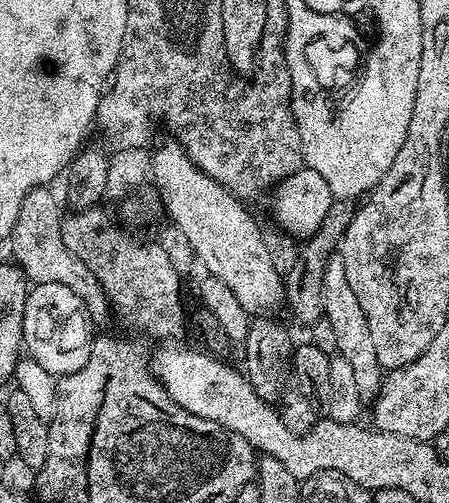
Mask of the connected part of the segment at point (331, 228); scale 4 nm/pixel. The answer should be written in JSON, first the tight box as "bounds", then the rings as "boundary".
{"bounds":[284,199,354,325],"boundary":[[[348,199],[333,200],[330,211],[326,211],[326,219],[322,219],[322,227],[303,242],[300,258],[289,267],[284,277],[284,298],[286,307],[292,311],[304,325],[312,325],[324,316],[324,271],[330,264],[328,256],[337,252],[340,236],[350,227],[350,219],[354,212],[354,205]]]}

